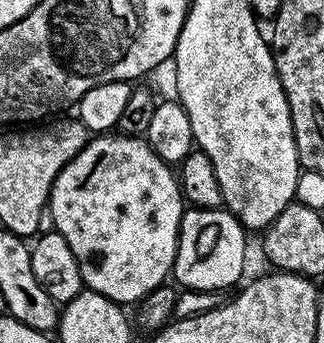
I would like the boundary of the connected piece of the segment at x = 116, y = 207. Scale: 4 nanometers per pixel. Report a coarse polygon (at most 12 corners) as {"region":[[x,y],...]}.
{"region":[[97,134],[47,216],[86,289],[136,305],[170,279],[179,176]]}

